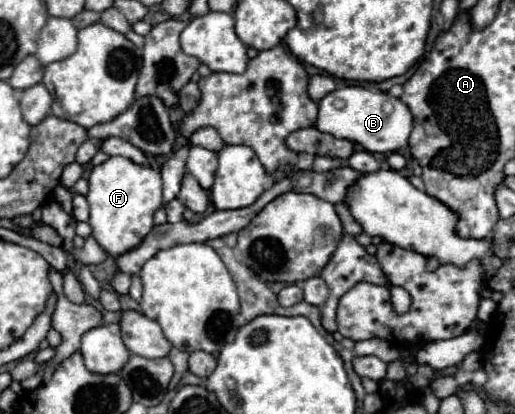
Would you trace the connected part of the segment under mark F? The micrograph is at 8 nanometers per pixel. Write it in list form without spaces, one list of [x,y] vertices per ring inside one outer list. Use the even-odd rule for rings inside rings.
[[[113,156],[93,168],[87,202],[91,208],[89,224],[93,228],[93,238],[107,254],[125,254],[137,248],[153,228],[153,214],[161,206],[161,174],[153,166],[145,168],[127,158]]]

